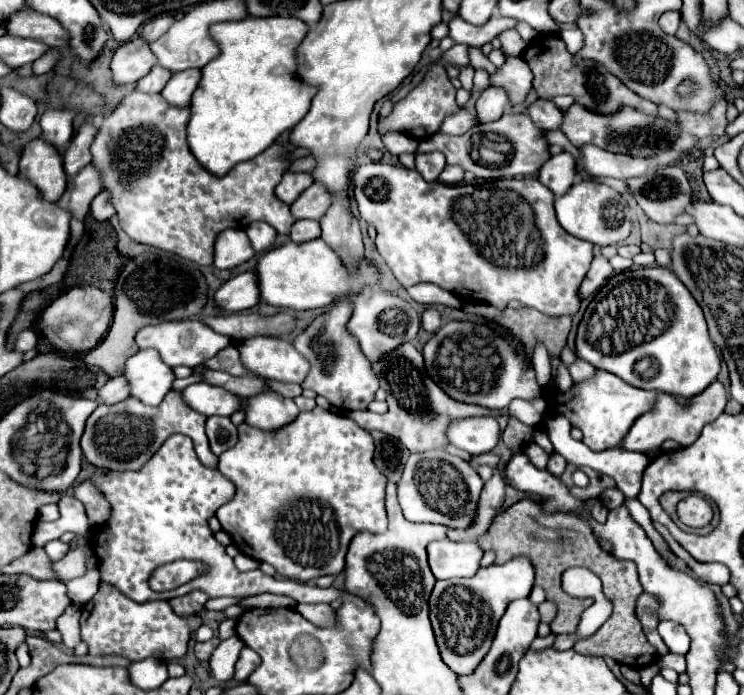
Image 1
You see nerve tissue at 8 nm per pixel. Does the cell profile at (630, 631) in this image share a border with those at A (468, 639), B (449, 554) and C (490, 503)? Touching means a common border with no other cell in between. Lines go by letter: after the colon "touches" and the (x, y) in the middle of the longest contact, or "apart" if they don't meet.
A: touches (527, 559)
B: touches (479, 546)
C: touches (489, 528)

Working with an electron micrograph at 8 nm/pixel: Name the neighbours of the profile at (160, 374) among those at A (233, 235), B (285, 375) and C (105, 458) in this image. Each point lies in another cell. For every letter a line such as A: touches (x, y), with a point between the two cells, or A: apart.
A: apart
B: apart
C: touches (146, 403)

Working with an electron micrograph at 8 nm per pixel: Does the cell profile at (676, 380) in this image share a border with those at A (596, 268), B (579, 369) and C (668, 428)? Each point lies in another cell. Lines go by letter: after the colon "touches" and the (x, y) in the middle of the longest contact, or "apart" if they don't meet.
A: touches (603, 284)
B: touches (587, 361)
C: touches (705, 388)

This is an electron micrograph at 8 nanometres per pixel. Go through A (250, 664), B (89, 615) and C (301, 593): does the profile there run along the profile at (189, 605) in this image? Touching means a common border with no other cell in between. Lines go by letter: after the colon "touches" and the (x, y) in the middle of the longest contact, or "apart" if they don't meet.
A: apart
B: touches (177, 614)
C: touches (189, 593)

